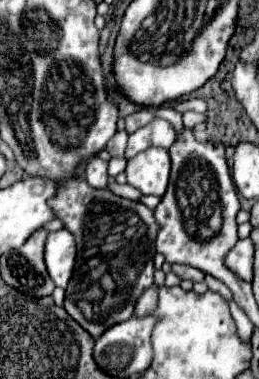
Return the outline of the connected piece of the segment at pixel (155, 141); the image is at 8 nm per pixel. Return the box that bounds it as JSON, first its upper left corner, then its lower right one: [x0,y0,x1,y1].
[125,119,176,159]

